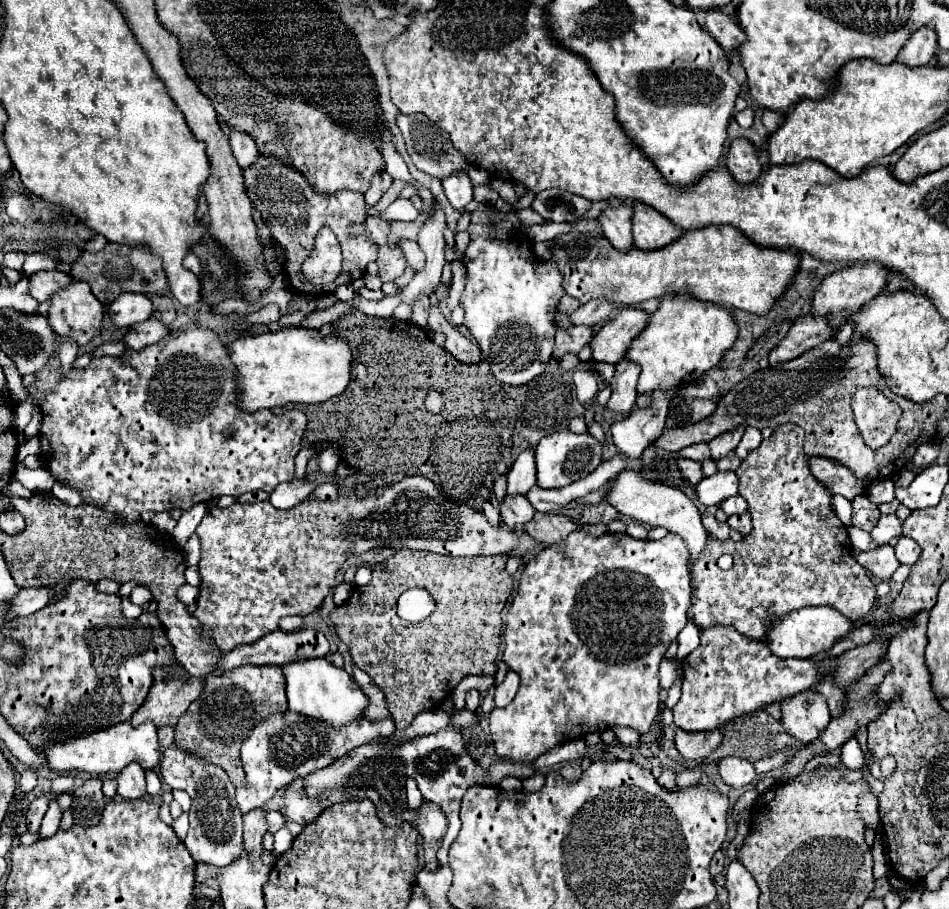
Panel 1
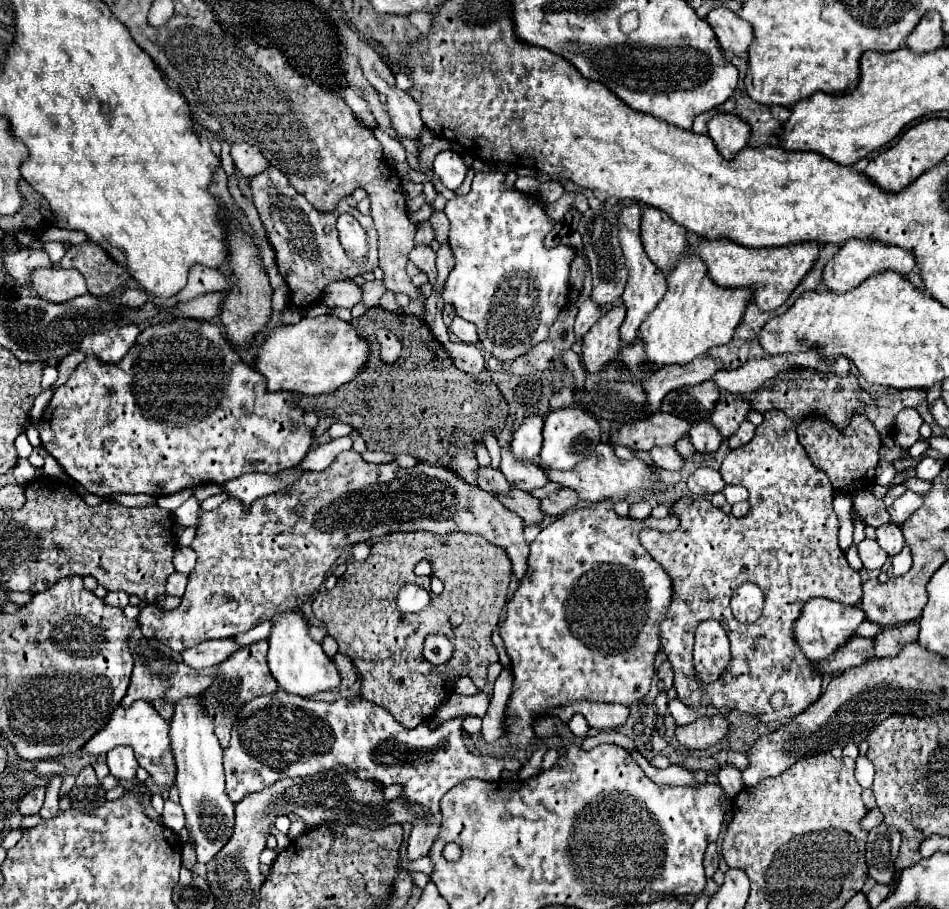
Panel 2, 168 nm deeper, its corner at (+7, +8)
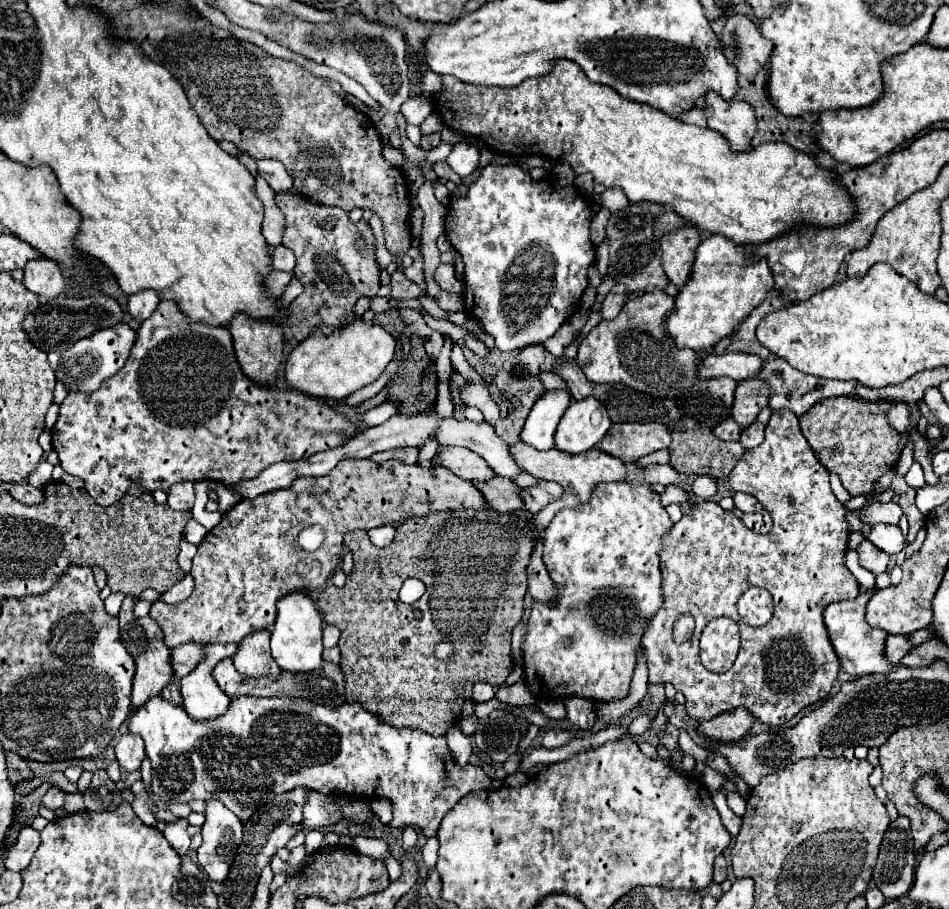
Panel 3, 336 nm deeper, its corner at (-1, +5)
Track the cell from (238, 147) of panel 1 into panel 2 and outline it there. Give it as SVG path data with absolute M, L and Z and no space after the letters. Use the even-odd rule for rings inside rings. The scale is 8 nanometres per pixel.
M233 144L231 146L231 156L235 160L237 170L247 176L253 178L257 174L261 174L265 168L269 168L269 160L259 152L259 148L251 146L251 144Z

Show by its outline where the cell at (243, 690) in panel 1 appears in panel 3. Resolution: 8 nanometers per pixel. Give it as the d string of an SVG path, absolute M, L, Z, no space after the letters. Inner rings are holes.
M255 631L253 635L247 635L241 643L237 653L233 655L235 669L243 677L271 677L279 679L281 669L271 657L269 649L269 631Z

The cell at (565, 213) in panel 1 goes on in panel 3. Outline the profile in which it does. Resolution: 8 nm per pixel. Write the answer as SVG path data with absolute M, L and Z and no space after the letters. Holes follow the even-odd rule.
M613 189L601 193L601 207L607 207L609 211L621 211L621 207L625 205L629 205L629 201L625 199L625 195L621 195L621 191Z

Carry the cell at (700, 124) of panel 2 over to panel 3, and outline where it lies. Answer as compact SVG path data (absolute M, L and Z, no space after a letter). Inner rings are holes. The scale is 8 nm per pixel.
M691 109L689 113L683 113L683 115L677 115L677 119L683 119L685 123L693 123L697 127L707 127L707 121L705 121L705 113L703 109Z

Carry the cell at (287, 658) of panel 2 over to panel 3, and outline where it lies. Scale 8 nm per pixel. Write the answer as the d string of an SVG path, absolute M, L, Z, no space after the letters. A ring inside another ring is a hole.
M293 593L277 603L277 621L271 633L271 655L289 673L311 673L323 667L323 619L307 593Z

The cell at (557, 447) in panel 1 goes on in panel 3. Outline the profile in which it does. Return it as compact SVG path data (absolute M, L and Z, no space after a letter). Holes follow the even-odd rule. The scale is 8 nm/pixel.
M587 397L573 401L559 421L555 433L555 447L569 455L579 455L593 449L609 431L611 419L603 405Z

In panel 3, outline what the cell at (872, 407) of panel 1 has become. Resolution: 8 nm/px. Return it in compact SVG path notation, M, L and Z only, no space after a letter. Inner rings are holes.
M831 397L831 399L823 399L817 405L813 405L805 415L799 417L801 423L801 431L805 435L805 439L809 441L811 449L817 453L817 459L821 461L821 465L825 469L829 469L829 473L839 475L843 487L853 495L863 495L869 493L873 483L887 473L899 459L899 433L889 425L885 411L889 409L889 401L865 401L859 397Z

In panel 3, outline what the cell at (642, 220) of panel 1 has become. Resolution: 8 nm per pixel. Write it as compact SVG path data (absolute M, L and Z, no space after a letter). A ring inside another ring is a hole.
M681 227L661 237L661 263L667 279L681 287L693 267L695 249L701 243L701 235L697 239L695 227Z

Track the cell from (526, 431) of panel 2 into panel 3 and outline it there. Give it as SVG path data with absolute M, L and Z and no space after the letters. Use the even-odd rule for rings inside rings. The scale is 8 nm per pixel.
M545 391L543 397L533 405L523 425L521 441L539 451L549 451L553 447L557 423L565 409L569 407L569 403L571 397L565 391Z

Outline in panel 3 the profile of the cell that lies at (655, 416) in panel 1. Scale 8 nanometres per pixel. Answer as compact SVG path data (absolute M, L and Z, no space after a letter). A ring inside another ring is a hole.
M707 353L707 357L699 359L697 377L699 379L717 379L717 377L731 377L735 381L755 377L761 369L763 361L757 355L749 353Z

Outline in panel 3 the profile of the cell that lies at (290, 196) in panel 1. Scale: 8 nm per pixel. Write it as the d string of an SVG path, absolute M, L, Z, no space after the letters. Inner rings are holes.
M279 191L275 193L275 201L285 215L283 245L295 253L295 275L303 283L303 293L291 303L287 323L295 339L303 341L315 327L321 325L319 309L323 305L347 305L351 309L361 295L371 297L377 293L381 267L375 259L375 235L365 219L353 223L347 211L311 203L295 191ZM357 235L363 235L367 241L365 255L361 255L353 245Z

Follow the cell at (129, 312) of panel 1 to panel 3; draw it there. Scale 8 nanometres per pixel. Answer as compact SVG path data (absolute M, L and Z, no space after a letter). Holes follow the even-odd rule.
M151 289L147 291L141 291L141 293L135 293L129 297L129 303L127 303L127 309L129 313L135 317L135 319L149 319L149 315L157 309L159 305L159 295Z

